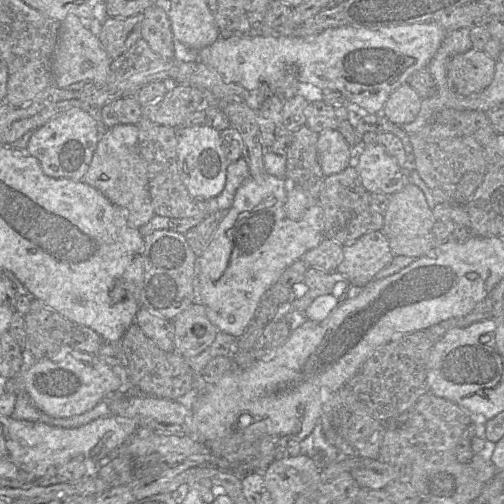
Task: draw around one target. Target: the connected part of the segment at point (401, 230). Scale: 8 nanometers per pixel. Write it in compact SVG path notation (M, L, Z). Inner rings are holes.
M407 182L401 191L390 196L389 206L383 216L382 232L394 256L409 256L418 259L430 254L437 246L433 234L433 212L427 204L423 191L413 183Z

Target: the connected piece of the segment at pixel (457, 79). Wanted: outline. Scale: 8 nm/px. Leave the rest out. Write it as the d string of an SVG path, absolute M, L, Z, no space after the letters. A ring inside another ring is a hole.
M474 48L453 56L447 64L447 77L455 91L463 96L478 93L494 79L495 59Z

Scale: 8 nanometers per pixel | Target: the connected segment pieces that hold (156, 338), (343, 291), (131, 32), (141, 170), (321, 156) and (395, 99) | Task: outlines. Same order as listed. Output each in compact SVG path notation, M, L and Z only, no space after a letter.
M140 306L135 323L160 349L167 352L175 350L173 342L174 326L170 320L155 315L147 308Z
M309 266L302 283L293 286L295 298L291 302L293 311L306 312L310 304L319 296L332 294L339 302L346 300L350 283L338 270L324 271Z
M143 13L128 18L108 18L98 36L101 45L113 60L142 39Z
M118 124L109 128L98 142L83 181L104 194L113 204L121 208L128 224L141 228L155 215L152 205L148 173L138 147L138 127L136 124Z
M324 129L318 134L318 159L325 176L342 172L350 165L353 149L338 129Z
M406 83L389 95L382 114L393 124L408 124L417 118L421 103L422 98Z

